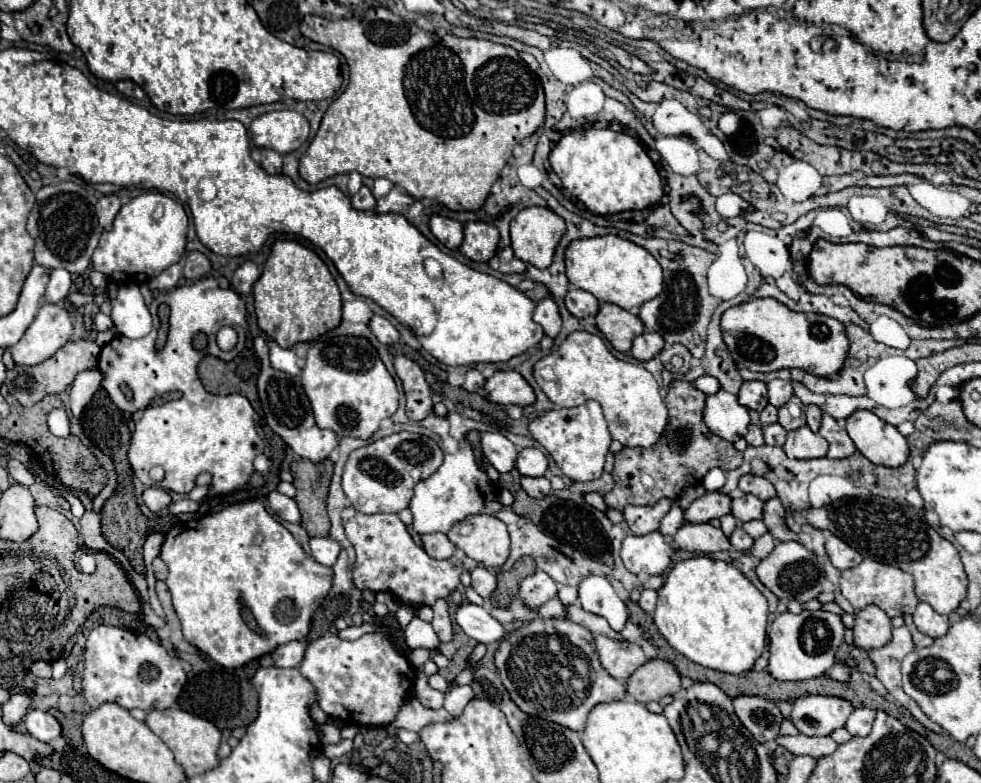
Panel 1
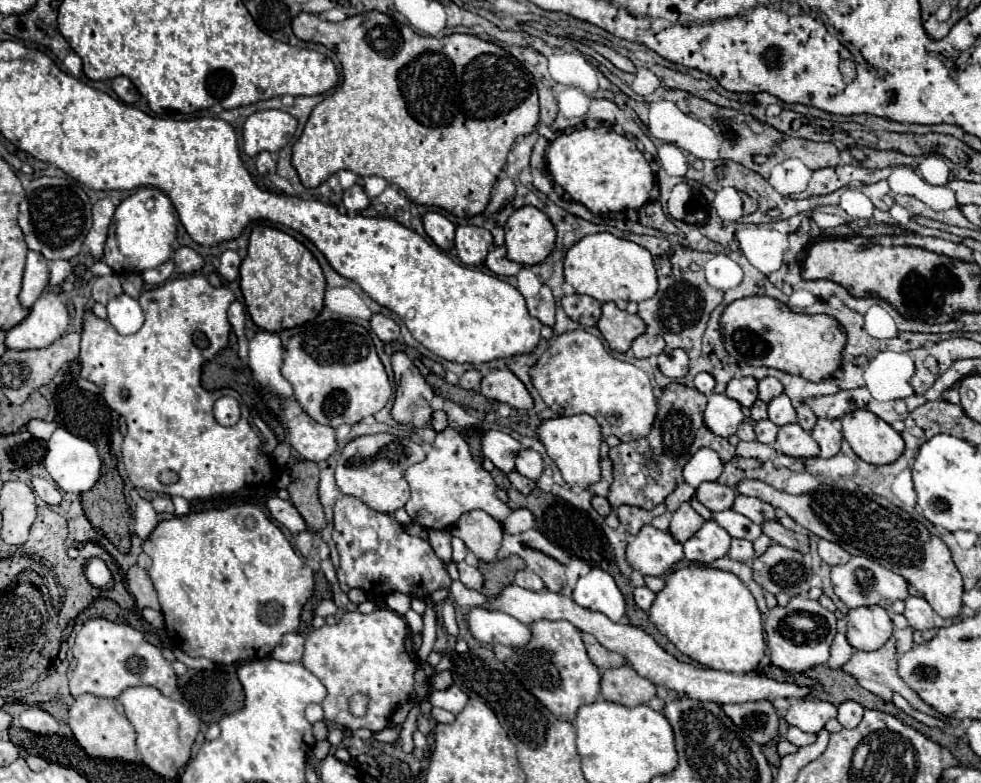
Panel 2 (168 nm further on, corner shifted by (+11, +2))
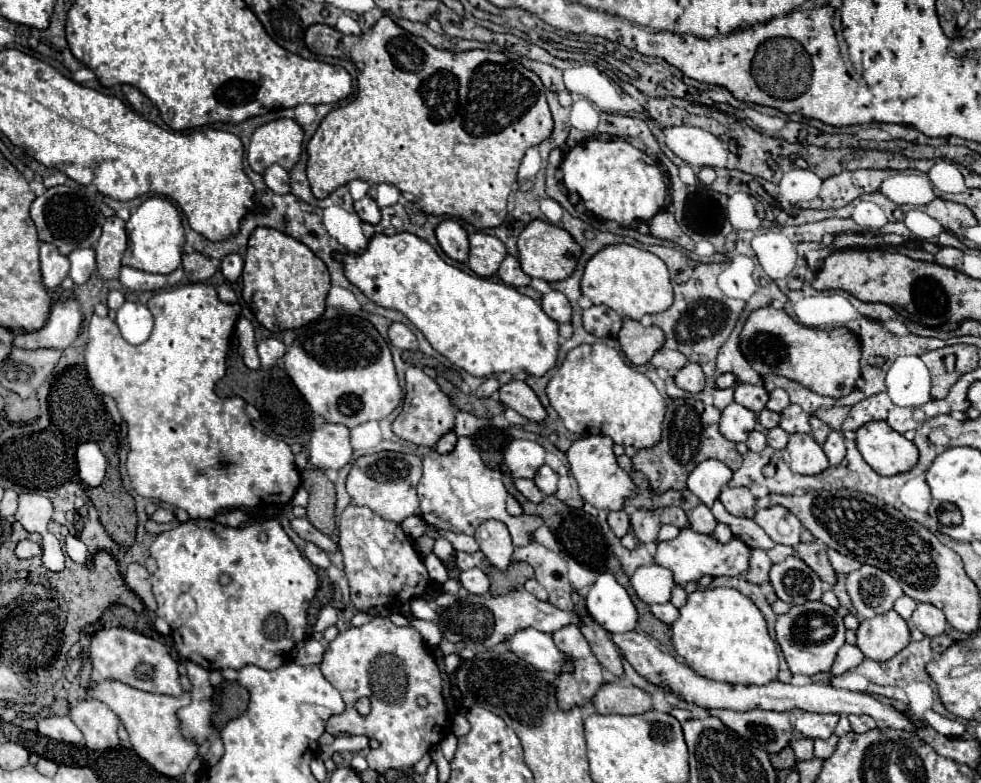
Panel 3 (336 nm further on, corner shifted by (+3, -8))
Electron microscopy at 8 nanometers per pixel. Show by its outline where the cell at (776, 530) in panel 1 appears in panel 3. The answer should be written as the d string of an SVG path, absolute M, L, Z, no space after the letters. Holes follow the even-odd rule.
M809 542L809 544L797 544L793 546L795 554L827 584L835 584L835 570L829 566L827 560L827 546L821 542Z

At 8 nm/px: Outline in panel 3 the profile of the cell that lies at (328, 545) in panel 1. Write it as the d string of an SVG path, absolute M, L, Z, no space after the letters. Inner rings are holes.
M307 542L307 546L305 546L305 556L307 556L307 560L309 560L313 566L317 566L317 568L329 568L329 566L331 566L329 554L327 554L325 550L317 548L317 546L311 544L311 542Z

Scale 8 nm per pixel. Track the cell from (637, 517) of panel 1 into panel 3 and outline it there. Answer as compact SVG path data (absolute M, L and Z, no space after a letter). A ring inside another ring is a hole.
M655 508L655 510L635 510L631 516L631 530L635 538L643 544L655 542L657 532L663 524L673 524L677 528L687 528L689 520L681 508Z

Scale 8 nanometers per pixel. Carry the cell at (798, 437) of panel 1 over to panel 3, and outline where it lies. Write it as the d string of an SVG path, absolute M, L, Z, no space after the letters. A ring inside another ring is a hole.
M791 434L787 444L789 468L797 474L819 474L829 466L829 460L811 434Z

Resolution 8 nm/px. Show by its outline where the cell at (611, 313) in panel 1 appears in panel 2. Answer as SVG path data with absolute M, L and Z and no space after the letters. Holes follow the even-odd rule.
M613 302L603 304L603 316L597 324L611 350L627 352L637 336L645 332L645 322L635 314L619 310Z

